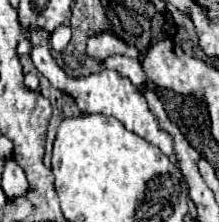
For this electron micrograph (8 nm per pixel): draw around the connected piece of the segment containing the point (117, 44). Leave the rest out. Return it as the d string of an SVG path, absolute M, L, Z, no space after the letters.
M102 31L94 37L88 39L88 55L104 61L110 55L134 55L134 59L138 57L138 51L134 47L128 47L120 37L116 37L112 31Z

